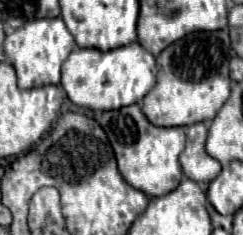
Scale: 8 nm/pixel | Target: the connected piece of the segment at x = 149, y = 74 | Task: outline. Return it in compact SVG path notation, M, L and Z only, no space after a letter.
M138 42L102 52L98 48L74 48L62 64L62 88L68 98L90 110L118 110L138 104L156 84L156 58Z

